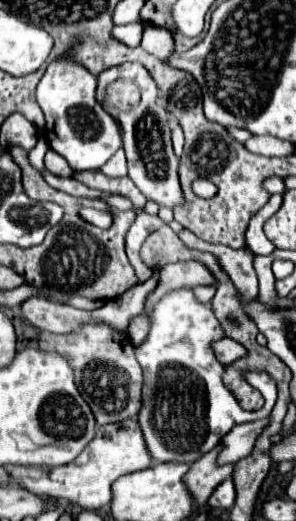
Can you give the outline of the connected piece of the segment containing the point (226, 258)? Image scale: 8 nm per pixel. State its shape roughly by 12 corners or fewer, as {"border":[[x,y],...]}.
{"border":[[169,222],[185,246],[213,254],[245,298],[257,298],[255,254],[249,248],[201,242]]}

